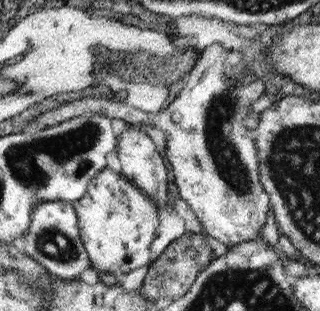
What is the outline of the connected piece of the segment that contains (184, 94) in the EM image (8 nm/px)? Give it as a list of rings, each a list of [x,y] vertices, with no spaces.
[[[210,45],[197,54],[178,95],[165,109],[158,112],[138,110],[119,98],[110,100],[85,95],[81,99],[64,102],[52,110],[42,112],[29,122],[35,122],[38,126],[45,128],[45,126],[58,125],[69,118],[83,115],[86,110],[89,110],[109,119],[124,120],[128,125],[137,126],[143,123],[164,132],[166,134],[164,156],[172,168],[173,184],[178,189],[179,197],[199,220],[202,230],[214,240],[230,248],[260,235],[266,220],[266,212],[268,212],[269,198],[258,178],[258,157],[252,132],[244,126],[244,120],[250,116],[250,104],[256,102],[262,90],[264,90],[264,84],[250,71],[250,67],[248,68],[246,62],[242,60],[240,52]]]

